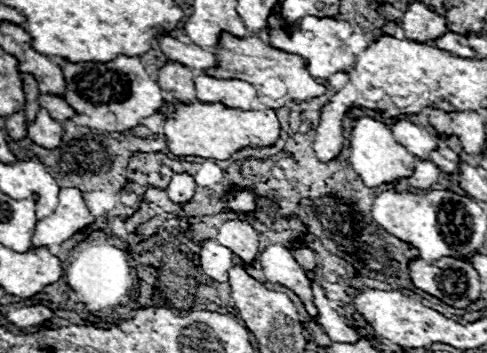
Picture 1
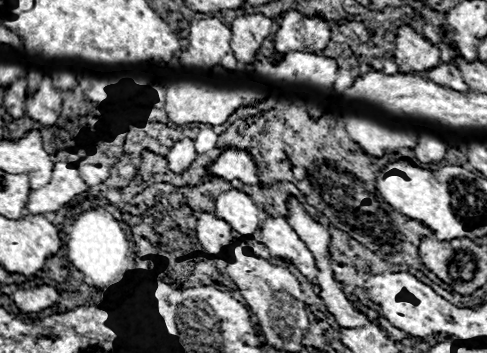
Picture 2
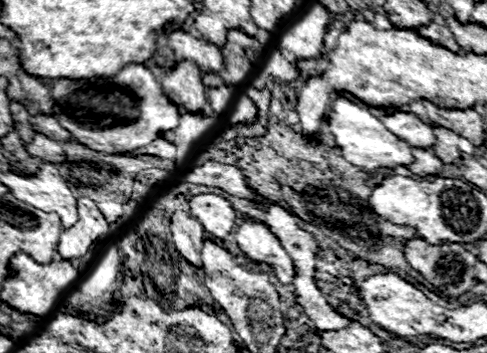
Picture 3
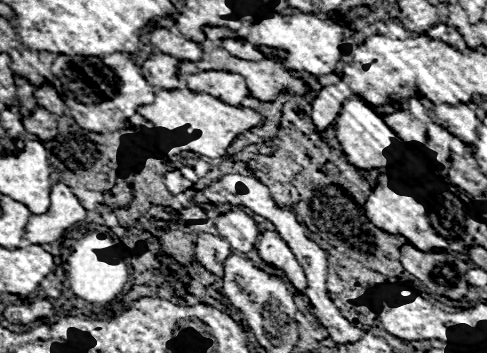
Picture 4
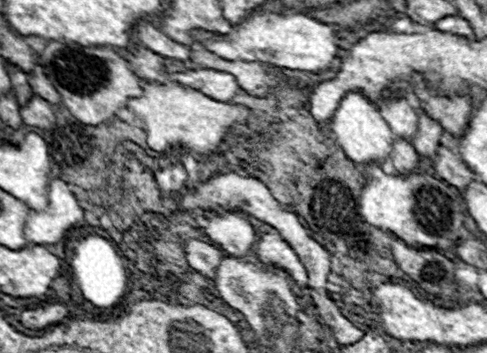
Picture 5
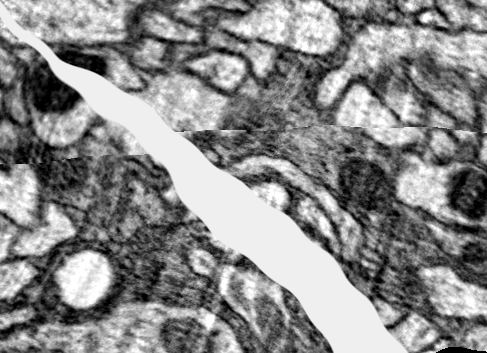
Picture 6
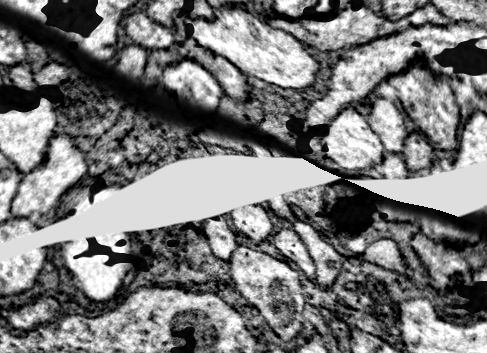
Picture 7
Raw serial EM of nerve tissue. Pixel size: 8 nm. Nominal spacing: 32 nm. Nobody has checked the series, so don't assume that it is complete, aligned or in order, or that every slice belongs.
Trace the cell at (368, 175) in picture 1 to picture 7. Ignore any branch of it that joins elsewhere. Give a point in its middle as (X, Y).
(350, 143)

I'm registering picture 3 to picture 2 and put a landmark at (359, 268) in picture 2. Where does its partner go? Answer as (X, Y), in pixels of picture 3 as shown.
(342, 273)

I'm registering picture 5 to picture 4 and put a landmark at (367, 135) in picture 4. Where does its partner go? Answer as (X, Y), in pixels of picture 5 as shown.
(365, 130)

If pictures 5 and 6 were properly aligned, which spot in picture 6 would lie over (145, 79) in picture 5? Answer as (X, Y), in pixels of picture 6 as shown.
(150, 72)

